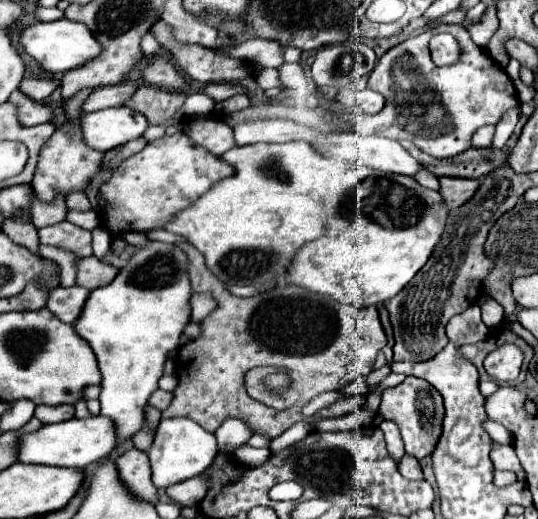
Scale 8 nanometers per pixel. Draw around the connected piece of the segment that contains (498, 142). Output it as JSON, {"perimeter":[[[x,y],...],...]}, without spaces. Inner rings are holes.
{"perimeter":[[[511,112],[511,116],[505,116],[503,118],[503,122],[499,122],[497,124],[497,128],[495,128],[495,136],[493,136],[493,142],[491,142],[491,148],[503,148],[505,146],[505,142],[509,140],[509,136],[513,134],[513,128],[515,128],[515,124],[517,124],[517,116],[515,116],[515,112]]]}

